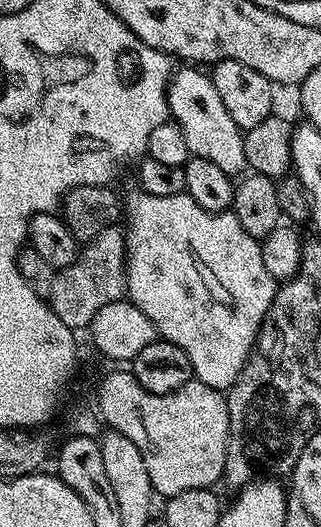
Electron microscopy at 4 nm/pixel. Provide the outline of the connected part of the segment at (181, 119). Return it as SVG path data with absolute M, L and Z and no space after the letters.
M180 67L172 74L168 82L168 108L170 117L179 125L182 135L186 135L186 147L189 154L202 159L210 159L220 170L233 179L239 178L248 169L248 160L244 150L244 133L230 119L230 114L214 91L214 83L207 72L200 67Z

